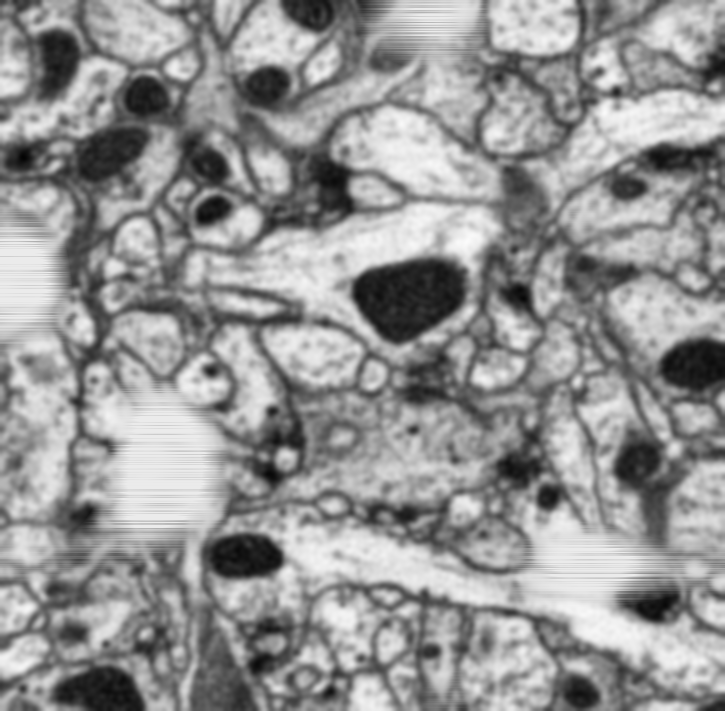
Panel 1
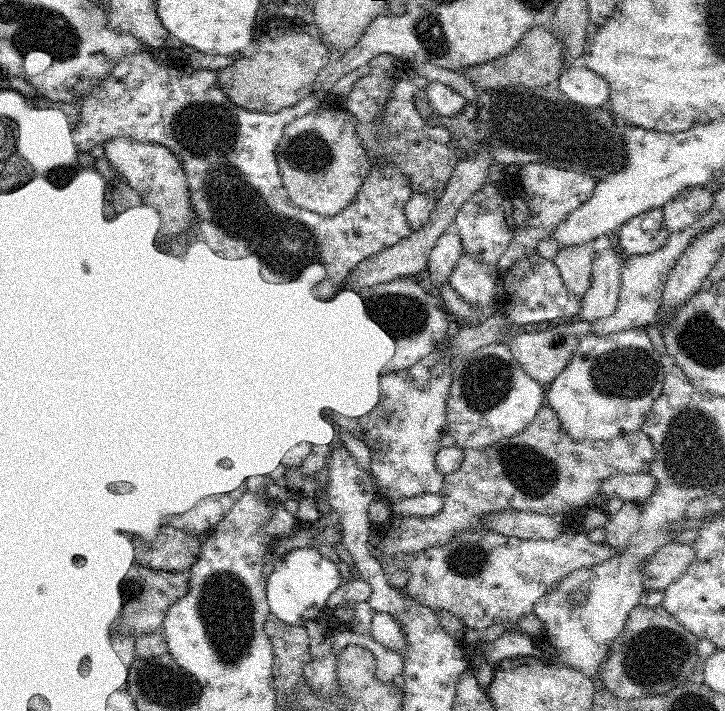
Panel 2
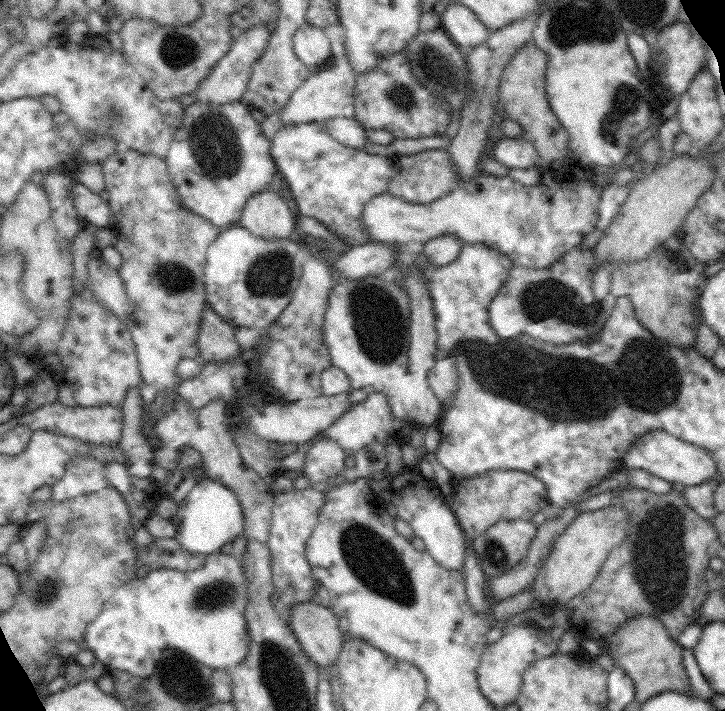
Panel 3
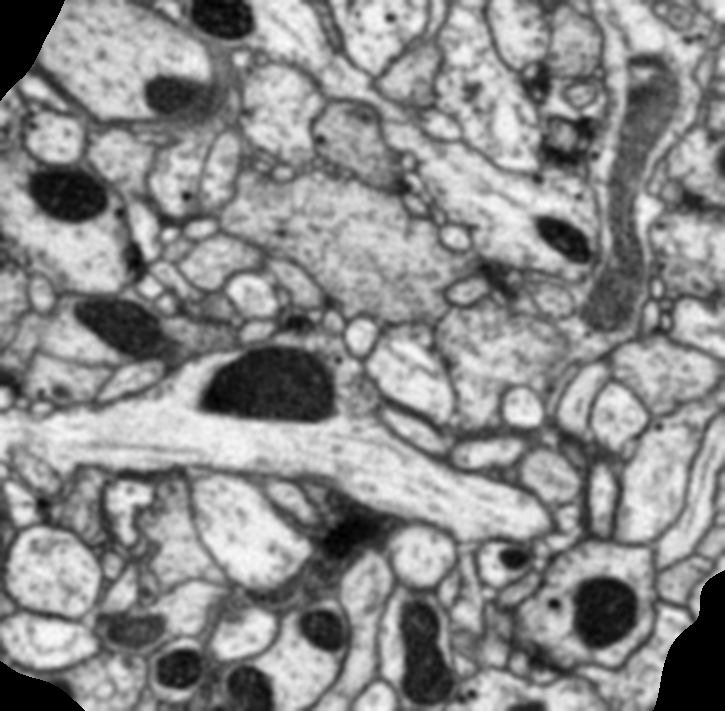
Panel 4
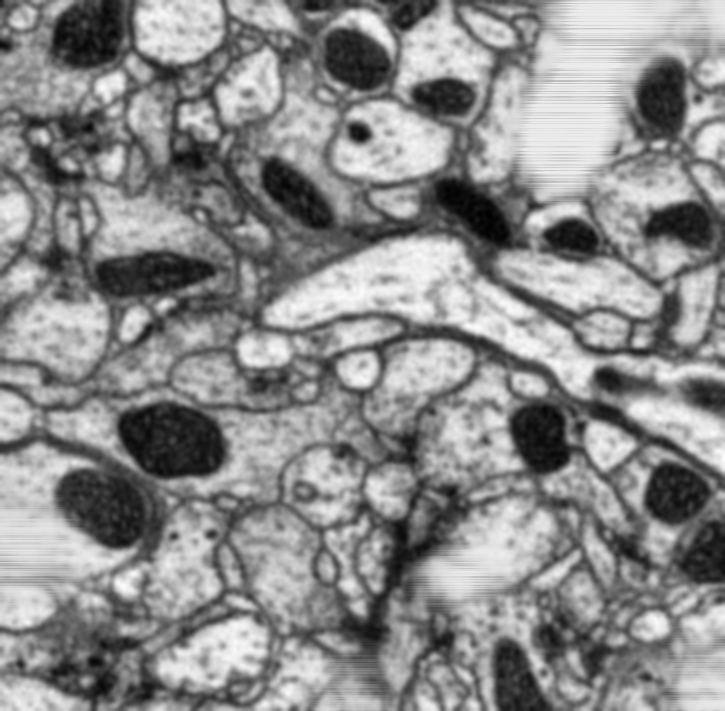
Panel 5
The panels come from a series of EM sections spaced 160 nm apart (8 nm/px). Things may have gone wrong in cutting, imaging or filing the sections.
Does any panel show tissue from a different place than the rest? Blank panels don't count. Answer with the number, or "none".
none

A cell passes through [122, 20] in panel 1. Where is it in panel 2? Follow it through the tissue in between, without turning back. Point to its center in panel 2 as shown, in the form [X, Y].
[536, 60]

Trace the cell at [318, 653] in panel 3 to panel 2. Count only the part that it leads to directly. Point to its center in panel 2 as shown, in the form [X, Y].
[166, 548]

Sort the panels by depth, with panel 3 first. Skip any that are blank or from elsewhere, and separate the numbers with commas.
3, 2, 1, 4, 5

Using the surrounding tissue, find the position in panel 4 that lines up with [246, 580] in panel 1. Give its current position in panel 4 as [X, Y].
[569, 209]

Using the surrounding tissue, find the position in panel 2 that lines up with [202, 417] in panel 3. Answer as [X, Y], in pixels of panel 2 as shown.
[386, 515]

